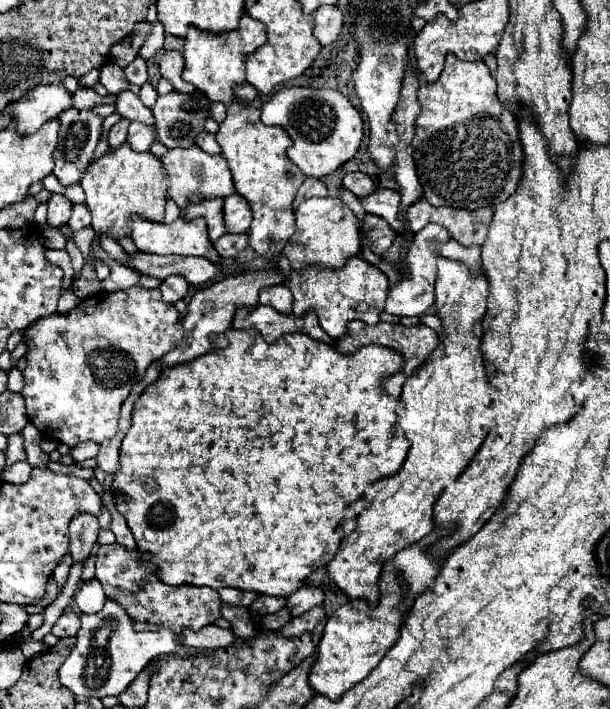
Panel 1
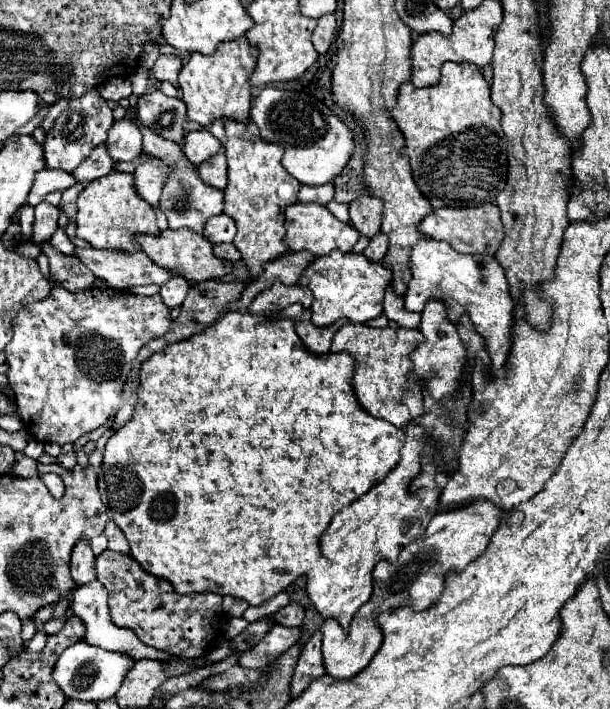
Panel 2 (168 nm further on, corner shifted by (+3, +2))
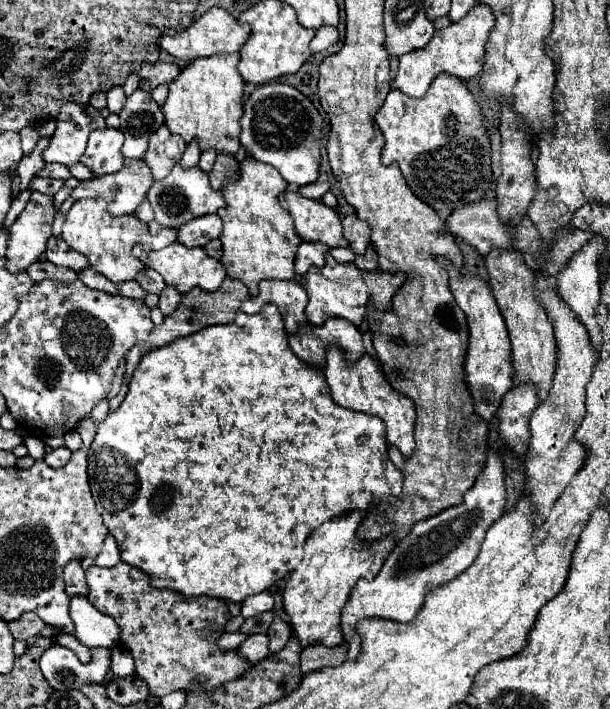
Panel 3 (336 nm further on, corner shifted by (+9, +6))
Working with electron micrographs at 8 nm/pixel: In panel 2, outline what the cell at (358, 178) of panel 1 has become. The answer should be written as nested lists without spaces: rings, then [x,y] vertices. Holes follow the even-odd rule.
[[[363,191],[355,201],[349,203],[349,215],[353,227],[367,237],[373,237],[381,229],[383,221],[383,199],[373,197],[371,193]]]

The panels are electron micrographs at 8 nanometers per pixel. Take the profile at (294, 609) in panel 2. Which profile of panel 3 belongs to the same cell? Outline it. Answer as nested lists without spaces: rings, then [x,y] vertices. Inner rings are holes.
[[[275,617],[275,621],[273,621],[273,625],[269,627],[267,635],[269,635],[269,655],[279,653],[279,651],[287,645],[287,641],[289,641],[289,637],[291,637],[291,633],[289,633],[289,623],[285,623],[285,621],[281,621],[279,617]]]

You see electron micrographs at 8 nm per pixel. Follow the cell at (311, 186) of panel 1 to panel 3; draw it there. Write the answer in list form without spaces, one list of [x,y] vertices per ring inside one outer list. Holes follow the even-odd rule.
[[[321,171],[319,179],[315,183],[311,183],[311,185],[307,185],[307,187],[301,187],[299,193],[305,195],[305,197],[311,197],[311,199],[321,199],[329,191],[329,187],[331,187],[329,177],[327,177],[325,171]]]

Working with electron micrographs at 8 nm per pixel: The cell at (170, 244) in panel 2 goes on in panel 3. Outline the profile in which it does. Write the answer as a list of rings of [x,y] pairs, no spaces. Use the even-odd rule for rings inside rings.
[[[171,243],[171,245],[167,245],[161,251],[151,251],[147,255],[145,265],[149,269],[157,271],[165,279],[165,285],[175,287],[181,295],[189,293],[195,287],[201,287],[203,291],[217,291],[219,285],[221,285],[221,281],[225,279],[225,269],[221,267],[219,261],[209,259],[209,255],[205,255],[205,251],[201,247],[189,249],[189,247],[181,245],[181,243]]]

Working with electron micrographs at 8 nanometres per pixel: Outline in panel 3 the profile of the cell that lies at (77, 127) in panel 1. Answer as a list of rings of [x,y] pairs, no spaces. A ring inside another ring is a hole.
[[[65,103],[61,107],[61,113],[57,117],[57,129],[51,137],[51,145],[43,151],[43,161],[45,163],[61,163],[61,165],[73,165],[77,163],[77,159],[81,157],[81,151],[85,151],[85,143],[91,131],[95,129],[107,129],[105,119],[101,117],[101,113],[91,107],[91,105],[75,105],[75,103]]]

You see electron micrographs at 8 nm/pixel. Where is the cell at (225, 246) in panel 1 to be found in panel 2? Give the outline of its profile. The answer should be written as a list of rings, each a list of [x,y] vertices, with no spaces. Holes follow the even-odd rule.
[[[219,243],[219,245],[213,245],[213,251],[215,251],[217,257],[227,259],[227,261],[239,261],[239,259],[241,259],[241,253],[239,253],[239,249],[237,249],[233,243]]]

